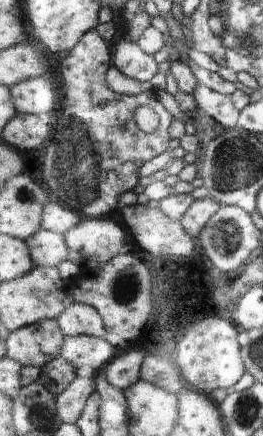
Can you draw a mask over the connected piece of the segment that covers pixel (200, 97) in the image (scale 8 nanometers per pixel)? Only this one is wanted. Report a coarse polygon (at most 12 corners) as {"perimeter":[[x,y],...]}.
{"perimeter":[[201,86],[194,97],[212,119],[239,127],[232,95]]}

